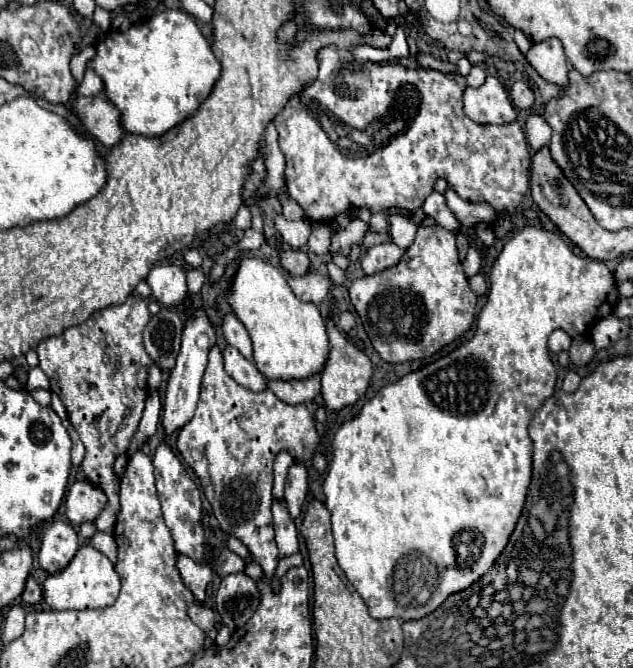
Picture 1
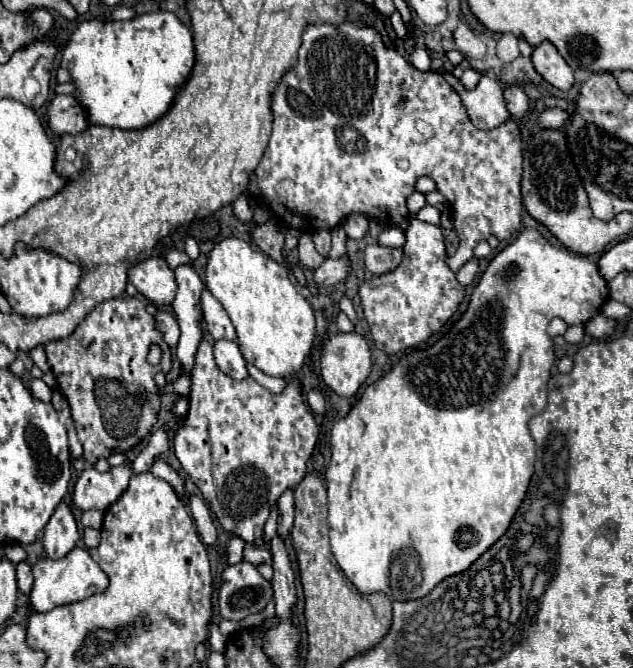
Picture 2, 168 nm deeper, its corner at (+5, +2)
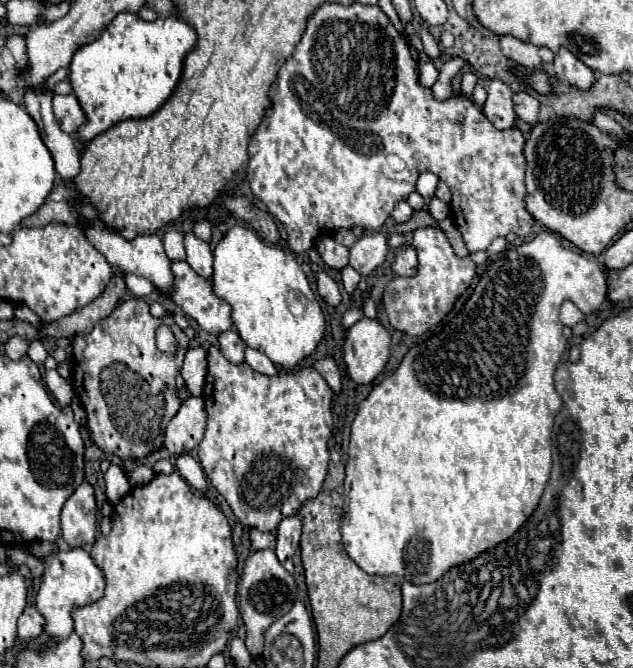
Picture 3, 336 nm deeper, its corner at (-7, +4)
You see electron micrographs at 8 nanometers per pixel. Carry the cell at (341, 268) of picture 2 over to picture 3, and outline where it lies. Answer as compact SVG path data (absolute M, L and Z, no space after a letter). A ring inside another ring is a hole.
M366 233L350 247L350 267L360 275L370 275L384 263L386 253L386 237L382 233Z

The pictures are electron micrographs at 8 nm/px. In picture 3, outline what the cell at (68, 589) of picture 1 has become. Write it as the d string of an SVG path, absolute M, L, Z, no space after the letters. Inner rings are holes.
M82 547L68 549L68 551L58 551L52 553L50 557L44 559L44 575L42 575L42 585L36 595L36 609L44 615L46 619L46 633L52 635L54 639L62 641L72 633L72 617L70 611L74 607L82 607L88 603L98 601L104 595L106 579L102 569L94 563L88 551Z

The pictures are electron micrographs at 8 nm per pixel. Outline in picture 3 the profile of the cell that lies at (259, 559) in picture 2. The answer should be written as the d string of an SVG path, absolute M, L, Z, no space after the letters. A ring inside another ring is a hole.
M298 513L280 521L278 543L276 543L276 557L278 557L280 563L284 563L288 557L292 557L294 551L298 549L300 529L302 529L302 521L300 521Z

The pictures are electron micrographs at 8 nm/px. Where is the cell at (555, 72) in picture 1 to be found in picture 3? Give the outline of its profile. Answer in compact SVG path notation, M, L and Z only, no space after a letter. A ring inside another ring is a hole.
M560 47L552 65L554 65L554 75L560 81L564 81L576 89L588 91L590 85L594 83L592 69L586 67L578 57L574 57L566 47Z

